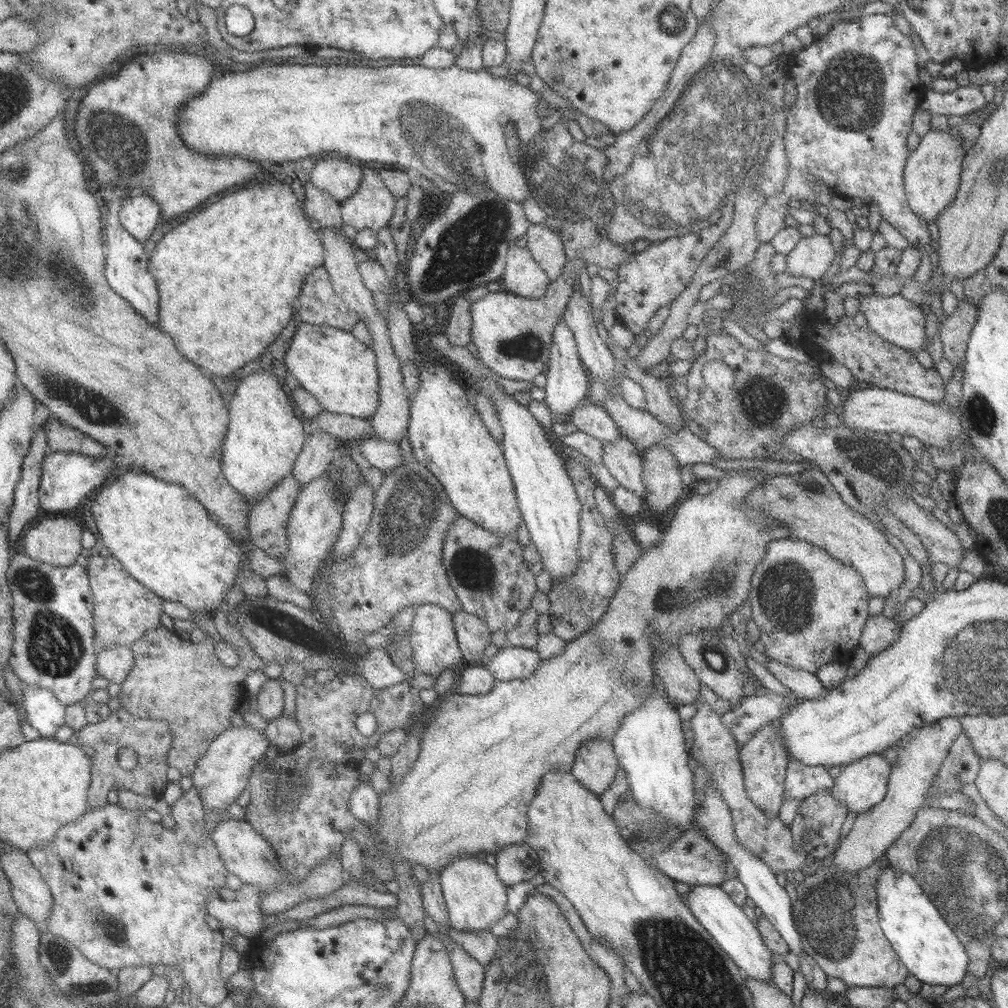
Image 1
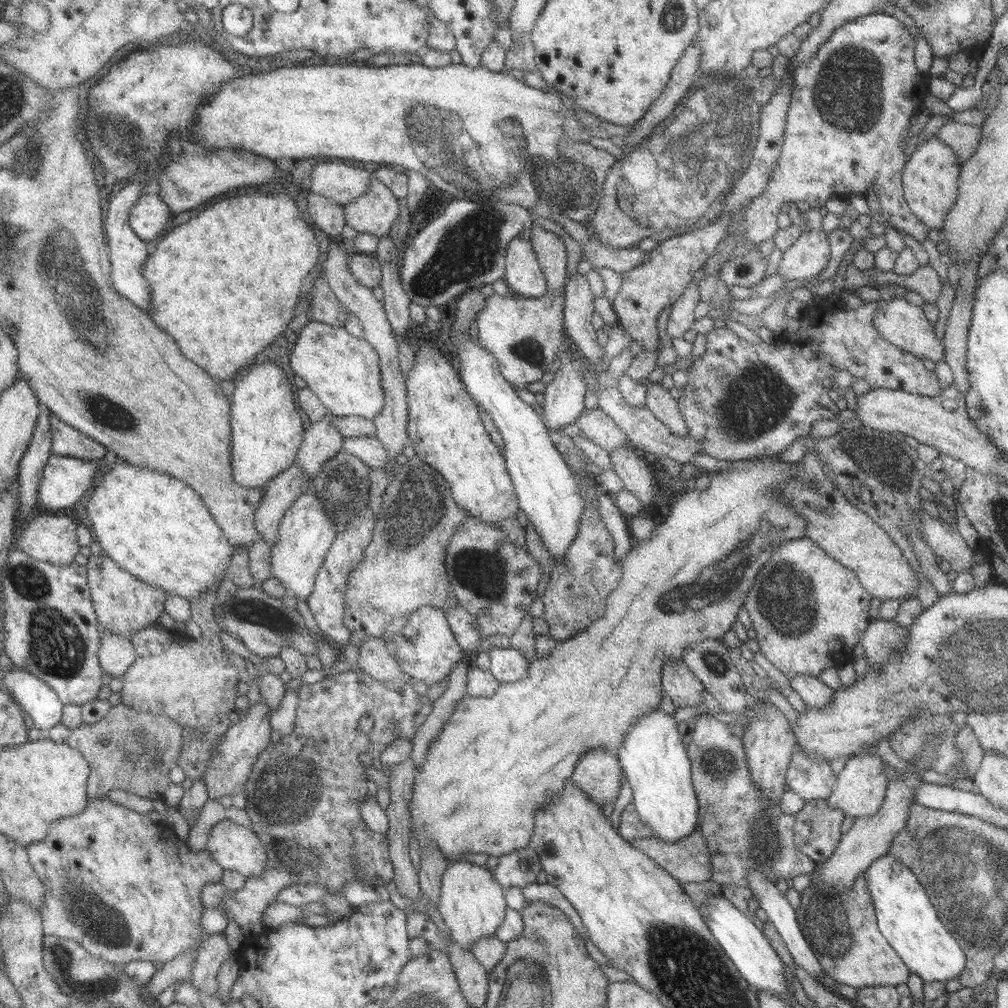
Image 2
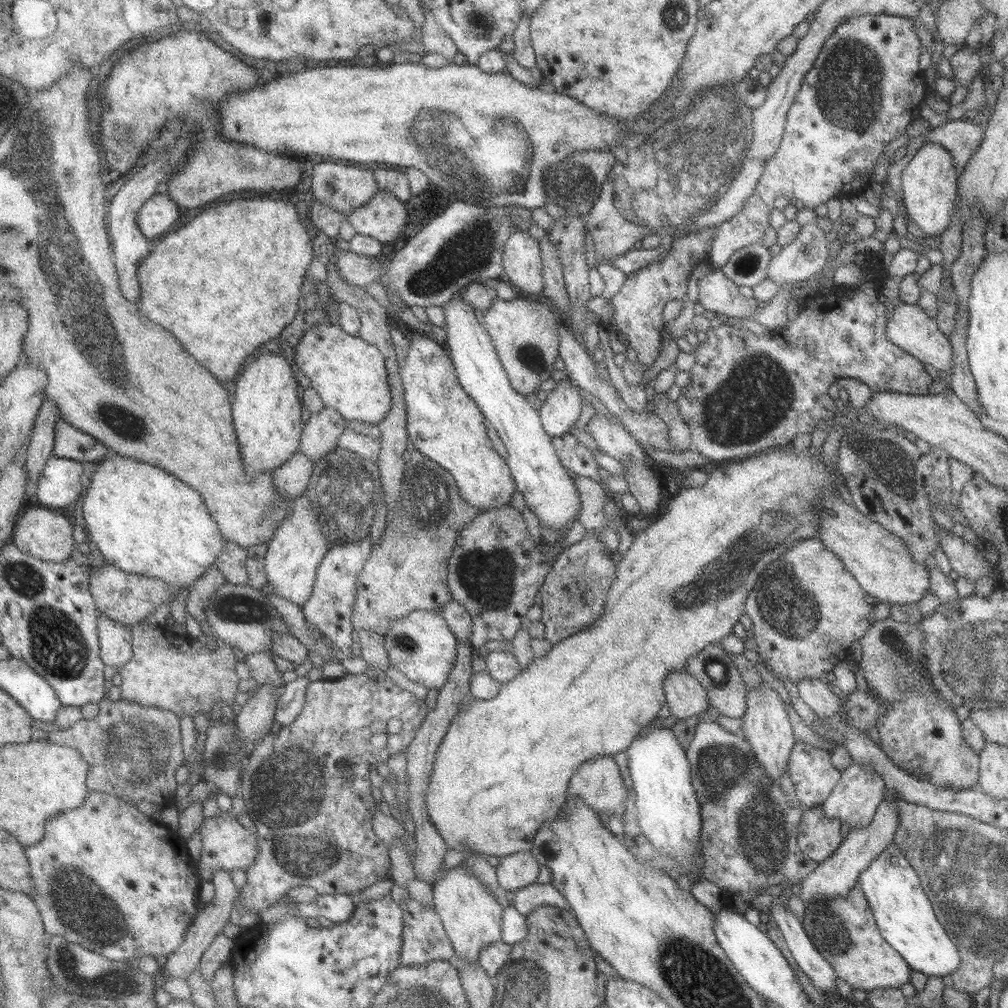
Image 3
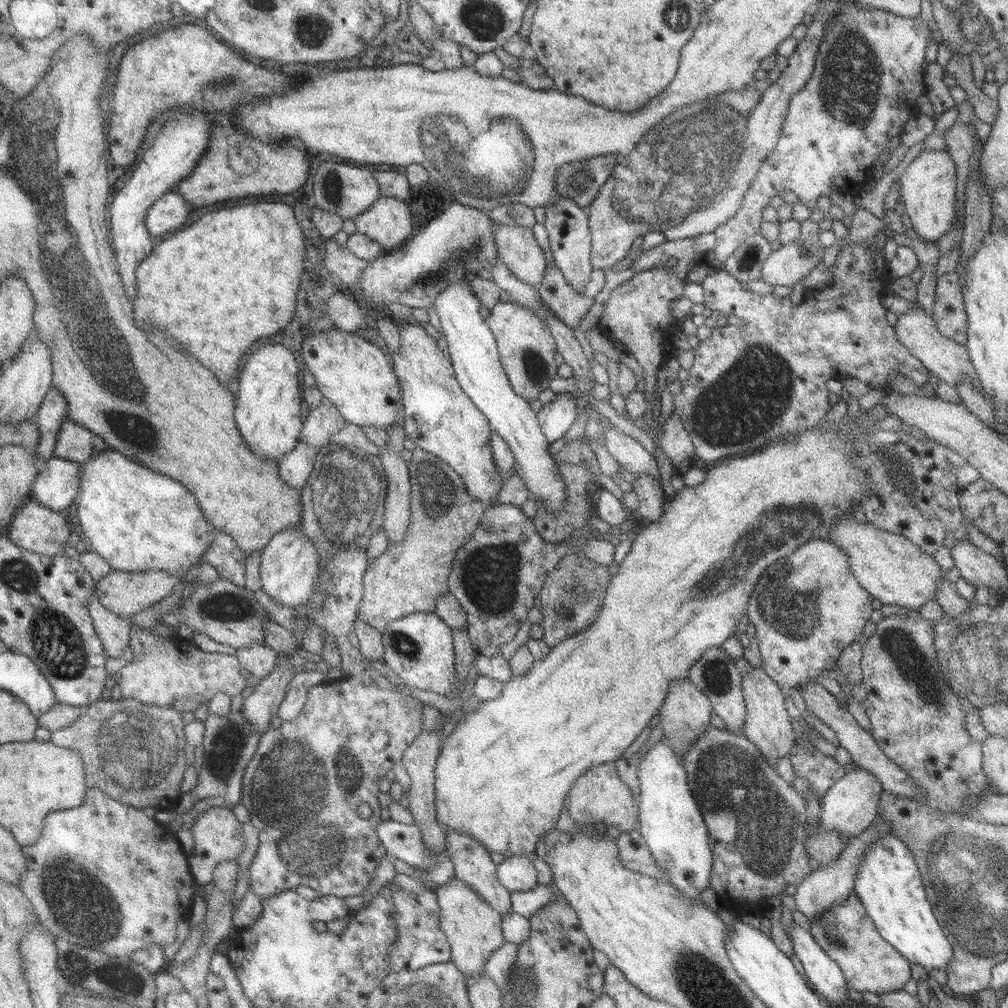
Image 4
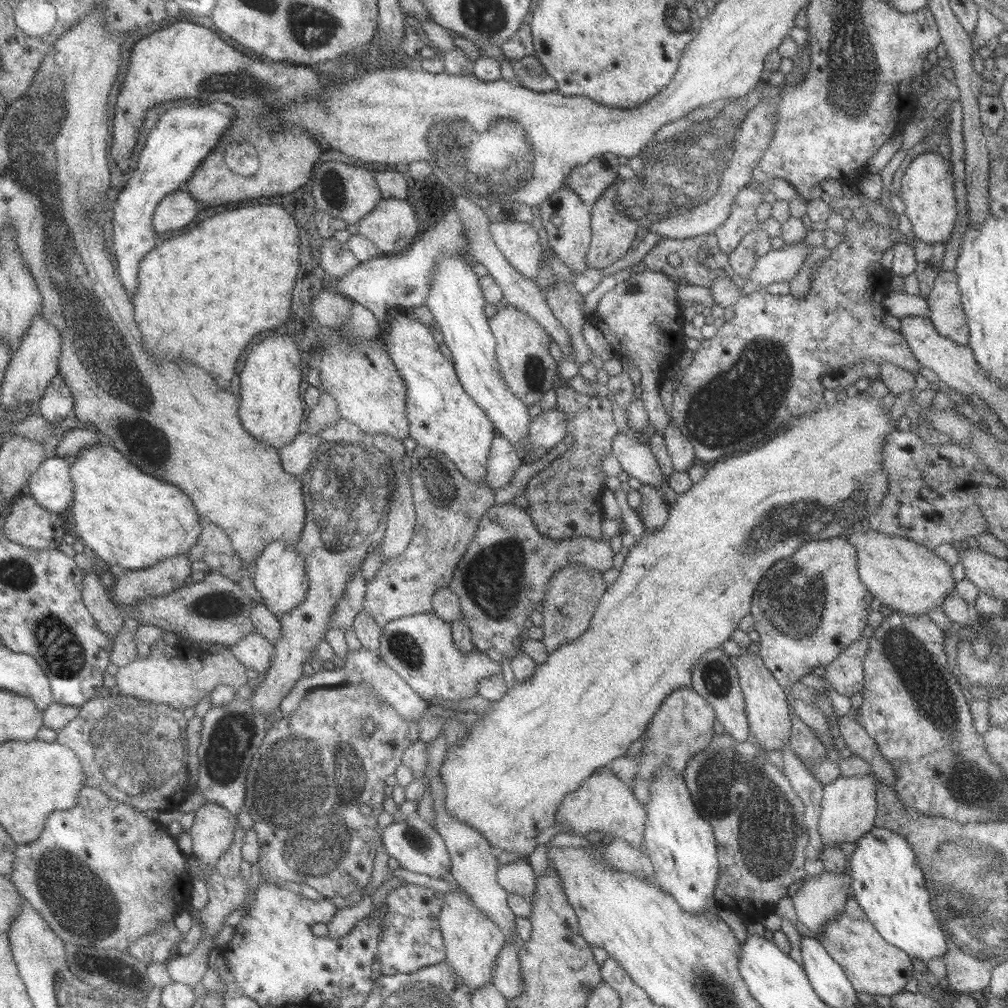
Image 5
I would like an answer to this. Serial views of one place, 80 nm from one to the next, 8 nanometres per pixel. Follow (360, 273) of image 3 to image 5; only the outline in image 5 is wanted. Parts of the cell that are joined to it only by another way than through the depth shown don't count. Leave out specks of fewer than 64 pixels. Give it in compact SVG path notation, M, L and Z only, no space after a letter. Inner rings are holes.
M334 237L325 239L320 260L328 277L334 279L344 277L346 272L352 271L362 264L350 252L346 243L342 243Z

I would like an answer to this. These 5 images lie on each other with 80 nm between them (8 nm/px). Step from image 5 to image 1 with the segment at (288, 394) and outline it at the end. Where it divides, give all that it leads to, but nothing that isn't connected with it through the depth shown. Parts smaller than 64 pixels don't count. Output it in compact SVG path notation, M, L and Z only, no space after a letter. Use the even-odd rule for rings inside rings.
M270 372L266 374L254 374L248 376L238 386L237 393L232 401L231 431L228 433L226 451L223 456L223 469L227 473L228 480L239 489L248 500L254 500L256 504L268 498L271 492L278 488L293 472L297 460L301 457L309 439L304 422L298 418L298 413L284 384Z

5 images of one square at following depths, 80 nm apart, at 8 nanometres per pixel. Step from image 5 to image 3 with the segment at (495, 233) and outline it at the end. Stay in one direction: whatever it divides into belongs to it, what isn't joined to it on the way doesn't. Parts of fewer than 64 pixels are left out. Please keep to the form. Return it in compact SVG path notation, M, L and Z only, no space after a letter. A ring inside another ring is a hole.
M515 230L505 241L504 274L522 295L541 294L544 289L542 251L528 231Z

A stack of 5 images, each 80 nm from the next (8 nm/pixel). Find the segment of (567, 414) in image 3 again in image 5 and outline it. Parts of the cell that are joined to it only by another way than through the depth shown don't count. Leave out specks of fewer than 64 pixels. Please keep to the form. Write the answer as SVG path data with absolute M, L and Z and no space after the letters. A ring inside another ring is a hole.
M558 407L541 412L532 418L527 440L521 444L526 449L538 448L539 452L546 452L556 446L567 436L567 414Z

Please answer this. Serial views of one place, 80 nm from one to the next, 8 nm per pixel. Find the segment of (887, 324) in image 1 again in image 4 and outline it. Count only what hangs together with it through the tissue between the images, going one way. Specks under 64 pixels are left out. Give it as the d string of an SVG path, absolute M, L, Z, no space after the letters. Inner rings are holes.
M912 307L908 312L897 316L898 322L894 326L896 337L920 362L941 381L946 381L952 386L958 386L960 381L968 377L974 388L986 397L982 385L977 379L976 369L969 359L969 352L965 345L942 336L930 315L922 307Z

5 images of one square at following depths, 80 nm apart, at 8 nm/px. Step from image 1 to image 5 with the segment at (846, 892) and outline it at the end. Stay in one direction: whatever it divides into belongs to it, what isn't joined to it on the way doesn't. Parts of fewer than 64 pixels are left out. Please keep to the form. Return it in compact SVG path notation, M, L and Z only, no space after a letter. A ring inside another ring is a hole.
M850 895L846 908L823 924L817 939L824 945L829 955L844 969L848 980L857 992L871 995L894 996L906 988L906 983L916 976L910 958L903 950L888 944L876 927L868 920L864 909Z

